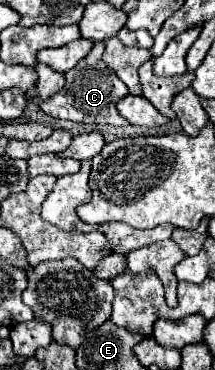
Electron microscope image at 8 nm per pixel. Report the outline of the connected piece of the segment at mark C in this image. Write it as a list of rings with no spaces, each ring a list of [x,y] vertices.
[[[95,42],[93,50],[81,60],[77,62],[75,68],[67,70],[65,76],[65,86],[63,90],[59,90],[57,94],[53,94],[53,98],[47,98],[45,102],[41,102],[41,110],[53,118],[63,118],[63,120],[73,120],[73,122],[89,122],[89,124],[111,124],[111,126],[127,126],[129,122],[117,112],[115,104],[127,96],[127,88],[123,86],[123,82],[115,76],[113,70],[109,70],[105,66],[105,62],[101,60],[105,46],[101,42]]]

